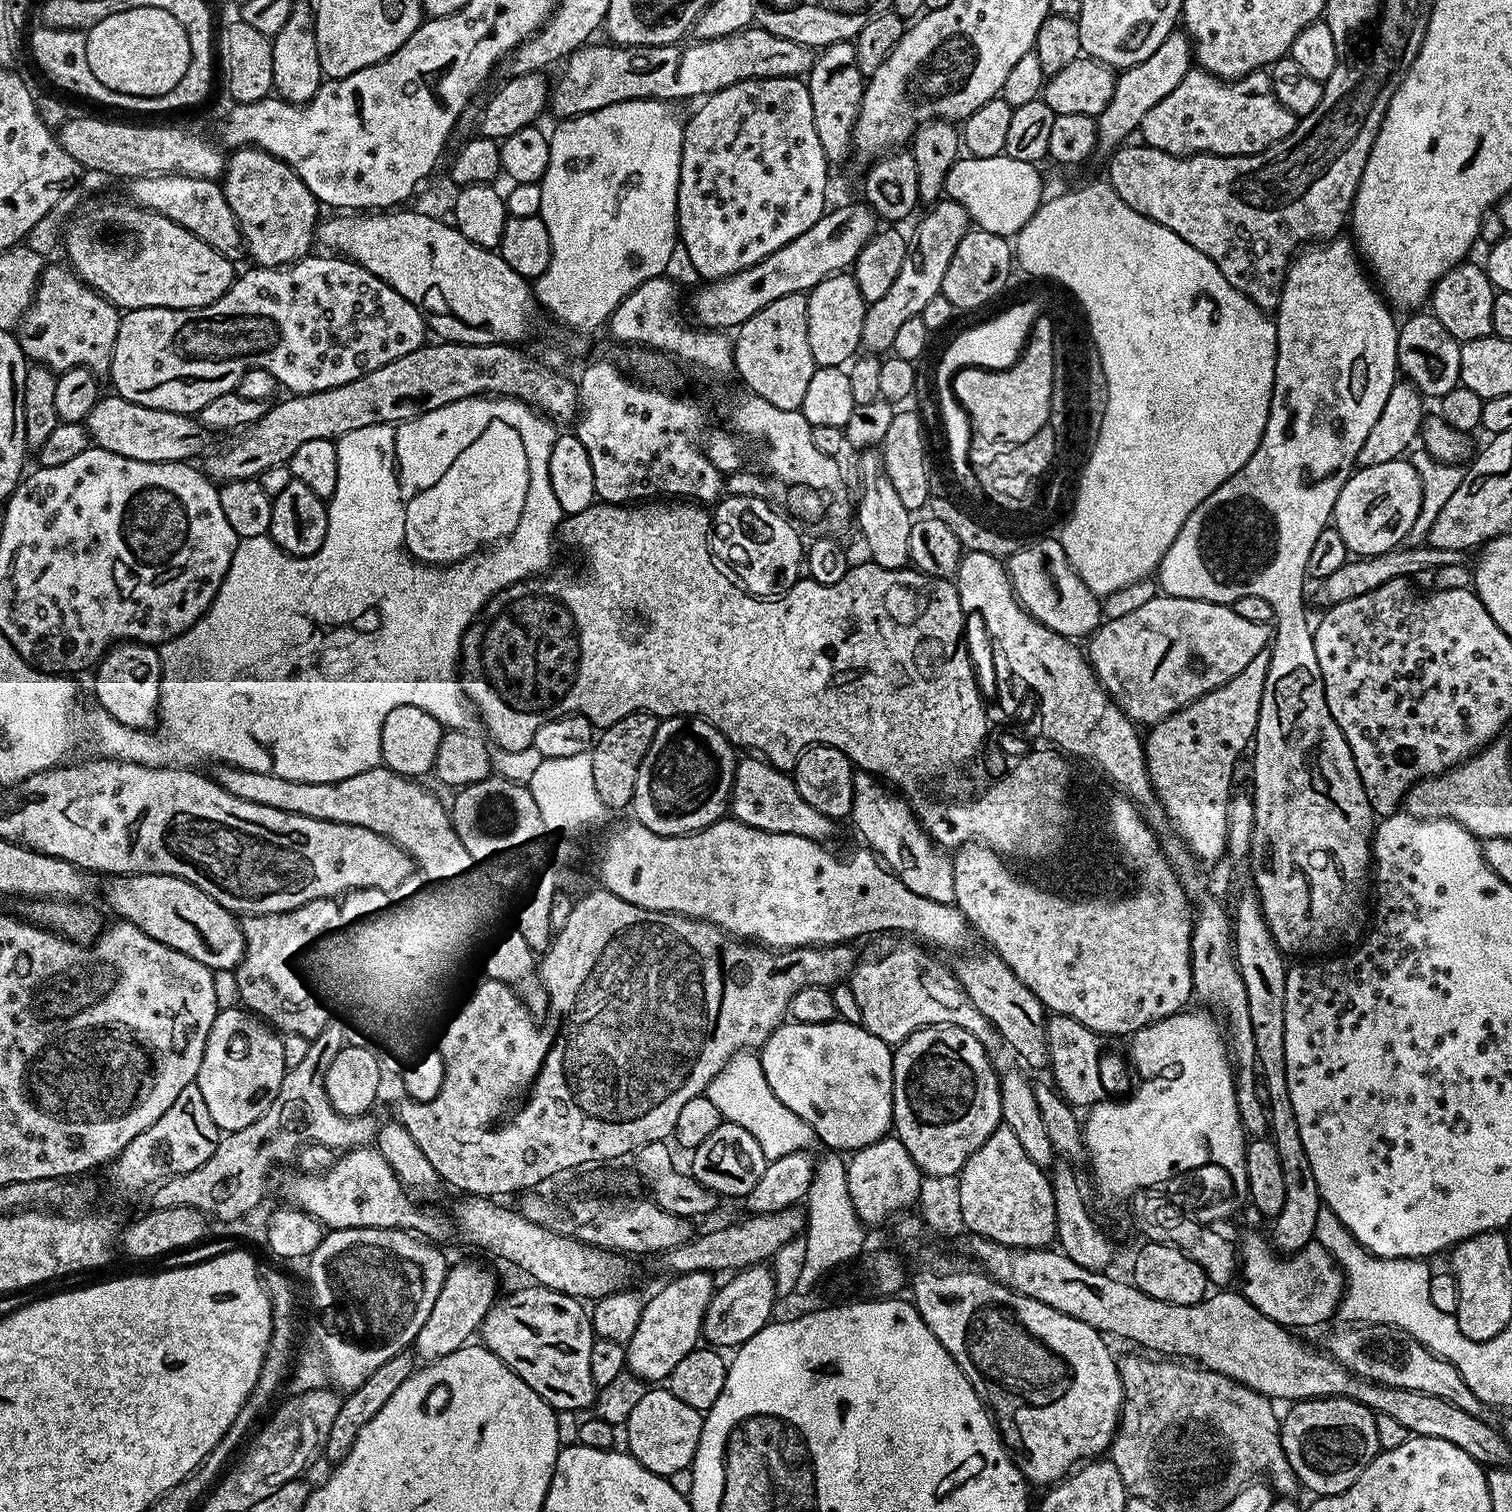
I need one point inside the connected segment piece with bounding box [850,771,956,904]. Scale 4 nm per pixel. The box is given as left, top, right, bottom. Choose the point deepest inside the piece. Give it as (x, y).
(886, 822)

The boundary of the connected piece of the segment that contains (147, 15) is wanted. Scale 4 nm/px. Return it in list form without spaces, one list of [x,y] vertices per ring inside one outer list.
[[[136,8],[102,18],[86,32],[86,62],[102,86],[122,94],[156,96],[174,90],[190,64],[186,30],[164,9]]]

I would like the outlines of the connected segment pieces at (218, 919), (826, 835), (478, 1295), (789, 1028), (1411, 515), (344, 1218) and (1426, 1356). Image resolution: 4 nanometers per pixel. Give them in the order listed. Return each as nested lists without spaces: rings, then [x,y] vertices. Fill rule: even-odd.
[[[166,874],[114,876],[104,888],[104,900],[121,921],[138,926],[150,938],[202,962],[213,972],[231,972],[244,956],[244,930],[234,913],[190,882]]]
[[[752,758],[756,760],[741,759],[736,766],[736,781],[732,787],[732,799],[730,801],[730,812],[735,819],[742,821],[746,826],[766,830],[767,832],[777,832],[778,834],[794,834],[802,838],[828,842],[832,836],[834,822],[829,816],[823,816],[802,794],[798,794],[796,781],[787,771],[775,768],[763,758]]]
[[[453,1263],[434,1302],[434,1310],[430,1310],[430,1318],[426,1318],[422,1330],[418,1330],[414,1341],[415,1355],[420,1355],[421,1361],[431,1362],[463,1348],[475,1337],[472,1336],[475,1332],[477,1335],[481,1331],[486,1314],[497,1300],[496,1276],[490,1269],[480,1264]]]
[[[839,1018],[829,1021],[827,1024],[785,1022],[774,1030],[774,1034],[770,1034],[770,1038],[766,1038],[766,1042],[758,1050],[758,1055],[760,1057],[760,1065],[762,1066],[762,1074],[766,1074],[766,1082],[770,1086],[770,1090],[774,1090],[778,1102],[782,1102],[782,1106],[790,1106],[790,1110],[794,1110],[794,1114],[798,1114],[798,1118],[806,1121],[812,1127],[815,1139],[819,1143],[821,1140],[828,1147],[828,1150],[840,1150],[836,1148],[848,1148],[847,1150],[865,1148],[874,1142],[878,1142],[883,1136],[887,1136],[893,1131],[892,1057],[894,1052],[889,1044],[882,1042],[882,1038],[870,1034],[860,1024],[848,1024]]]
[[[1407,459],[1391,460],[1382,462],[1382,466],[1353,471],[1346,486],[1342,486],[1342,494],[1338,494],[1332,520],[1353,557],[1377,556],[1391,548],[1399,548],[1407,541],[1421,502],[1418,470]]]
[[[374,1146],[345,1151],[337,1157],[330,1171],[320,1172],[317,1176],[307,1176],[301,1172],[295,1173],[295,1175],[282,1186],[282,1192],[287,1199],[285,1201],[291,1207],[303,1210],[318,1219],[327,1229],[400,1228],[426,1237],[432,1242],[441,1242],[440,1240],[444,1239],[450,1230],[449,1220],[440,1213],[414,1204],[416,1202],[411,1198],[407,1189],[401,1186],[389,1163]]]
[[[1358,1324],[1340,1327],[1344,1328],[1329,1334],[1326,1351],[1338,1362],[1342,1362],[1342,1366],[1346,1366],[1346,1370],[1350,1370],[1355,1376],[1375,1384],[1434,1394],[1434,1398],[1442,1398],[1474,1417],[1482,1418],[1489,1413],[1488,1405],[1482,1403],[1470,1390],[1462,1374],[1449,1360],[1435,1356],[1429,1348],[1422,1346],[1422,1342],[1418,1342],[1400,1328],[1389,1324]]]

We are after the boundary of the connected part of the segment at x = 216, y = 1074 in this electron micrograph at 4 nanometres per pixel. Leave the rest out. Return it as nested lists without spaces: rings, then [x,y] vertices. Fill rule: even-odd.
[[[237,1006],[217,1011],[214,1026],[210,1026],[210,1038],[206,1038],[202,1066],[194,1082],[198,1090],[202,1090],[210,1118],[214,1118],[221,1133],[242,1130],[250,1126],[250,1122],[258,1122],[258,1118],[270,1110],[270,1102],[274,1102],[286,1071],[283,1045],[283,1039],[247,1008]]]

